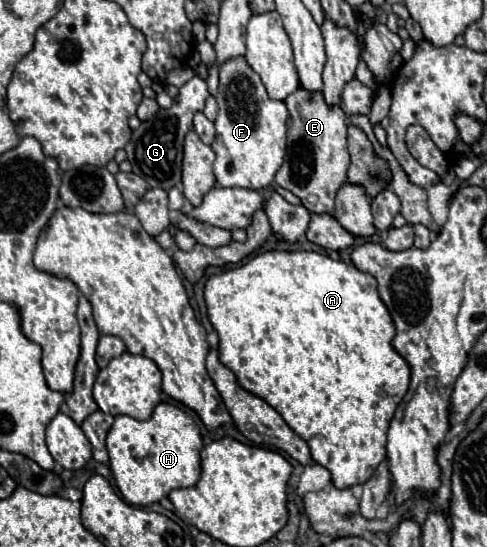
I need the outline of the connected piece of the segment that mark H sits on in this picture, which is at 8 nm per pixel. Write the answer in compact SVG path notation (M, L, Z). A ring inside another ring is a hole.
M158 404L154 408L154 414L150 420L136 420L130 416L116 416L108 438L106 438L106 450L110 454L110 470L116 480L118 490L126 498L128 504L134 506L148 506L154 504L170 494L170 490L176 488L188 488L194 486L200 478L200 450L202 450L202 436L196 426L196 422L178 406L174 404Z

